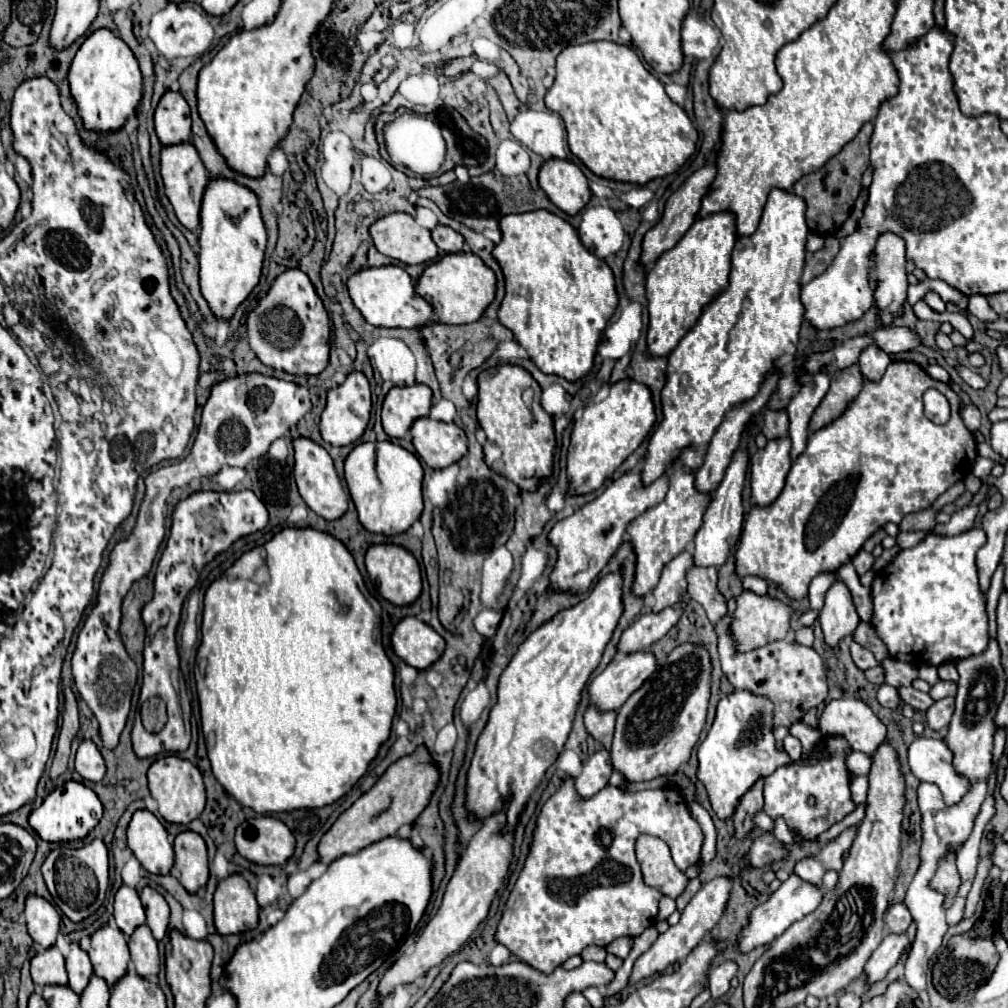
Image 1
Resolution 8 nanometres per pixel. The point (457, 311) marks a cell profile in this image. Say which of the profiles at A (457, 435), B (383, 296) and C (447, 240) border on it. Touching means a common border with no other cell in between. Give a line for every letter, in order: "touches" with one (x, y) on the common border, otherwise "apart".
A: apart
B: touches (424, 299)
C: touches (451, 252)

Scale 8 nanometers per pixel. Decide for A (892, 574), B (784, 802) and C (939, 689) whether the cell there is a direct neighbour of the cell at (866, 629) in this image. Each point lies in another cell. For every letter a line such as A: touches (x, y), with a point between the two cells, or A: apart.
A: touches (880, 638)
B: apart
C: apart

